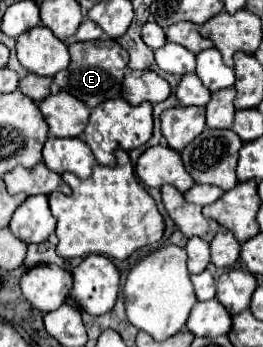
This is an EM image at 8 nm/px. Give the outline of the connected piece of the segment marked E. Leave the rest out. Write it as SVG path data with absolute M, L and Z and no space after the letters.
M103 38L95 42L71 42L67 48L71 54L71 62L63 72L57 72L53 76L53 82L61 90L83 100L89 108L95 108L103 100L121 96L121 82L123 82L127 60L129 60L129 54L127 50L123 50L123 46L119 46L111 38Z

